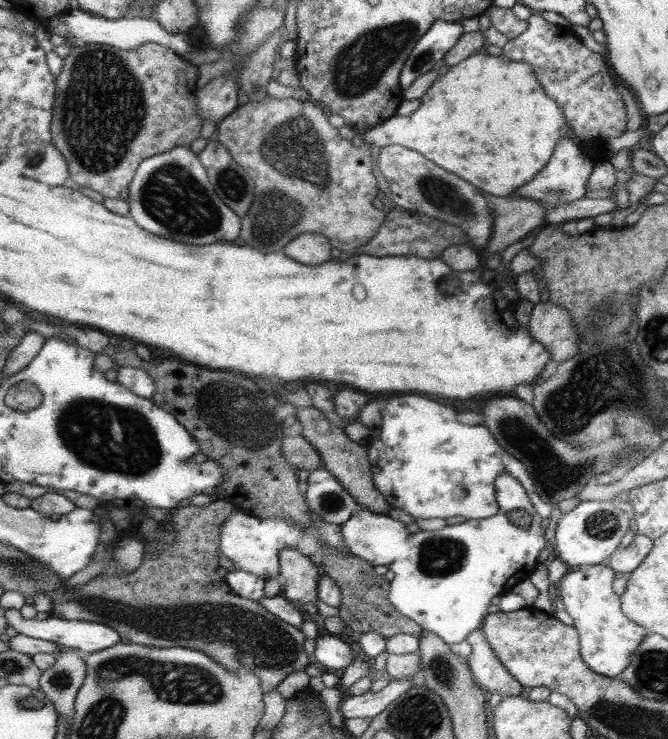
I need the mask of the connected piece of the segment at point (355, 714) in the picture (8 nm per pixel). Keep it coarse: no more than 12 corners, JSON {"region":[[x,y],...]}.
{"region":[[413,678],[390,681],[380,692],[346,698],[340,715],[378,716],[414,688]]}

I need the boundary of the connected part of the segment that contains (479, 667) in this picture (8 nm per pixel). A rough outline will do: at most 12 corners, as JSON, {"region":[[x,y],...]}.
{"region":[[481,628],[465,641],[476,685],[502,697],[524,694]]}

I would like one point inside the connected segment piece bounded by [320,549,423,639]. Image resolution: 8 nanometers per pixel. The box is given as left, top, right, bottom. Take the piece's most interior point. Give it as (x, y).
(365, 607)

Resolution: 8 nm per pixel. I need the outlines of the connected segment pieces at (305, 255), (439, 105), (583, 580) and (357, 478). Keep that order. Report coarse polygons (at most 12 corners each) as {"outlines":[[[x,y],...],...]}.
{"outlines":[[[302,233],[284,248],[302,264],[330,261],[333,246],[318,233]],[[474,52],[361,134],[508,196],[571,133],[530,64]],[[606,563],[555,586],[582,660],[618,677],[648,631],[632,622]],[[296,406],[301,435],[357,502],[389,516],[365,445]]]}

